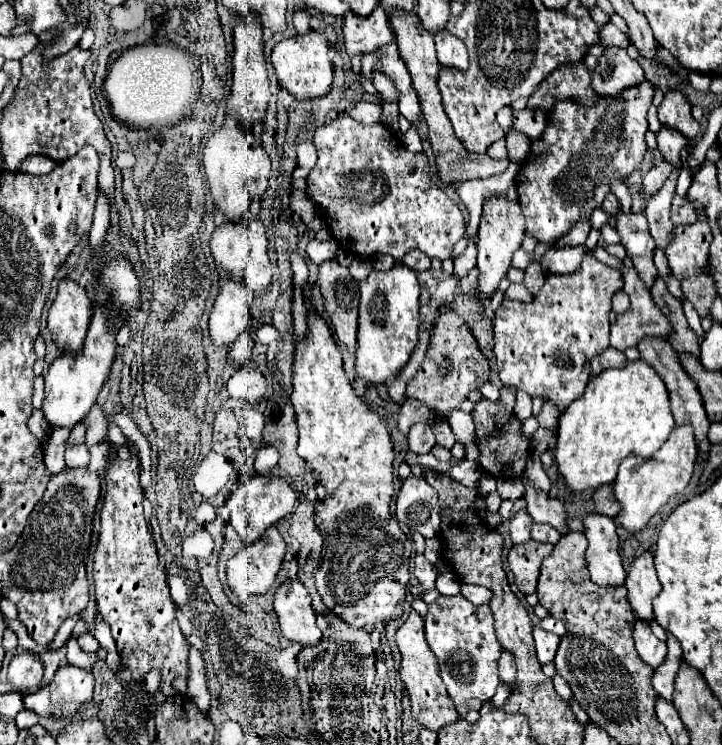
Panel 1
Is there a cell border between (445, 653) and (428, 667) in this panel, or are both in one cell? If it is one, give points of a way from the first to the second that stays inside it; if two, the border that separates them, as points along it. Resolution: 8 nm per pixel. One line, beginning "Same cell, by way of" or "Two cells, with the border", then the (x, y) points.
Two cells, with the border (424, 618), (427, 644), (438, 660), (440, 677), (448, 690), (450, 699), (452, 699), (456, 706), (459, 718)

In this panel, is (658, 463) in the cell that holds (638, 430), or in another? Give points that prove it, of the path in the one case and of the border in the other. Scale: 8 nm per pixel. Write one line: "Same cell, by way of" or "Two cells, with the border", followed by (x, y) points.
Two cells, with the border (613, 485), (620, 463), (626, 457), (632, 455), (652, 457), (668, 440), (670, 433), (672, 433), (676, 426)

